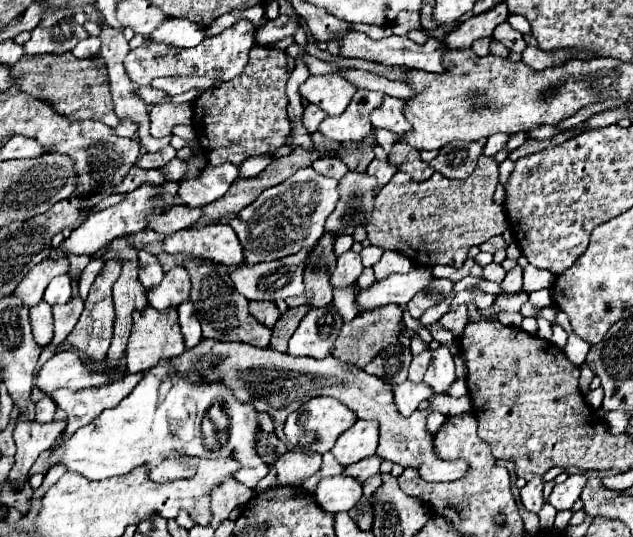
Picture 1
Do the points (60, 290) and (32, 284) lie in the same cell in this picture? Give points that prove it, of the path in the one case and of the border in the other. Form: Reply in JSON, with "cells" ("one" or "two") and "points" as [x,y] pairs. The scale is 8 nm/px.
{"cells":"two","points":[[43,299],[44,292],[46,291],[48,284],[50,284],[50,282],[56,276],[68,274]]}

